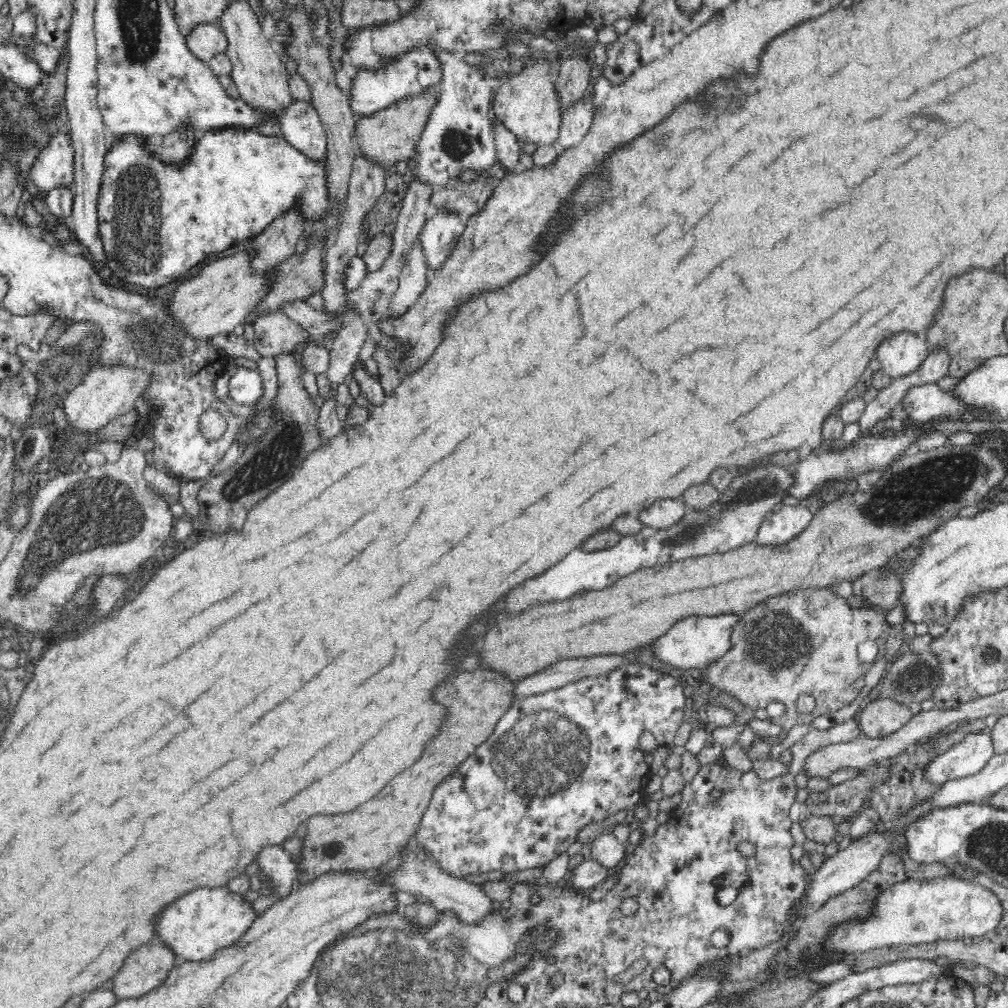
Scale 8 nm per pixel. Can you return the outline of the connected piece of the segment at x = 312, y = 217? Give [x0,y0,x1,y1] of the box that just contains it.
[97,127,333,288]

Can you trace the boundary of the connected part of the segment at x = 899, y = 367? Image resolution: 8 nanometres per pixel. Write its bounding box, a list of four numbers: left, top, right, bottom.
[876,330,928,379]

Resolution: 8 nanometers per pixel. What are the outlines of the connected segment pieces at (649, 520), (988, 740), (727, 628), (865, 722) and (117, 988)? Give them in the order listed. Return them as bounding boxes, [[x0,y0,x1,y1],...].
[[635,496,686,527],[928,727,995,784],[649,615,738,673],[858,696,913,738],[111,940,176,1001]]

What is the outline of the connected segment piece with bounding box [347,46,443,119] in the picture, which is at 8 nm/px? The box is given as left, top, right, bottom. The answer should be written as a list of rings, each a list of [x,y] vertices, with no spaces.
[[[425,46],[406,47],[399,53],[382,55],[375,67],[368,67],[362,63],[354,66],[354,69],[355,74],[347,88],[348,106],[351,113],[360,116],[361,119],[371,117],[403,96],[419,93],[429,84],[437,83],[443,73],[438,60]]]

